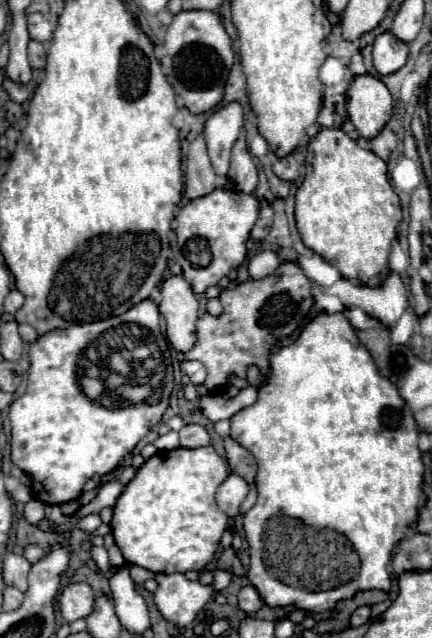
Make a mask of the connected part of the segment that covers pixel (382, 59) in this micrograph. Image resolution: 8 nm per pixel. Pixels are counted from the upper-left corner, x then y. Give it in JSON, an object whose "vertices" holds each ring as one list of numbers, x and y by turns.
{"vertices":[[384,32,374,42,374,68,378,74,388,76,398,72,406,64,408,46,394,38,394,34]]}

